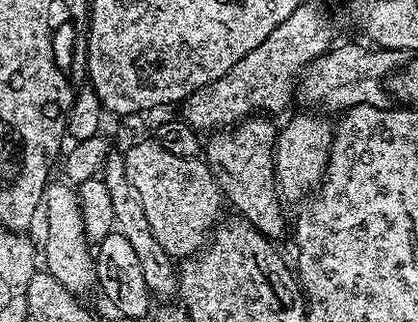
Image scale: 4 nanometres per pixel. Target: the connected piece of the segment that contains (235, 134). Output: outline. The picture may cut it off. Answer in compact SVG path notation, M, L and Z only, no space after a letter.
M263 115L249 117L240 121L238 125L228 128L226 131L219 131L214 134L211 142L205 145L205 160L210 167L211 173L215 176L215 182L226 200L235 208L234 212L248 221L254 229L261 231L265 236L272 239L288 236L289 217L283 214L284 198L279 192L279 184L275 182L275 142L277 140L277 125L274 120Z

